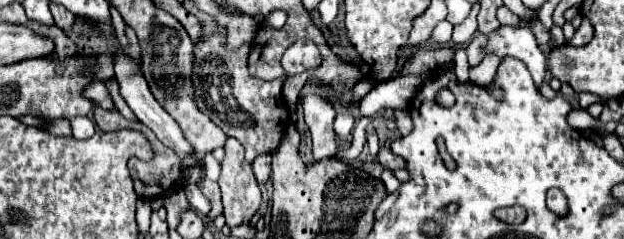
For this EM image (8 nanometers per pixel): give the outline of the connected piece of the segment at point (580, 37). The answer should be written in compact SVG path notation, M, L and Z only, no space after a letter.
M583 17L583 23L581 23L581 25L579 25L579 29L575 31L575 35L573 35L573 39L569 41L569 45L571 45L571 47L587 45L587 43L591 41L591 37L593 37L593 27L591 27L589 19L587 19L587 17Z

